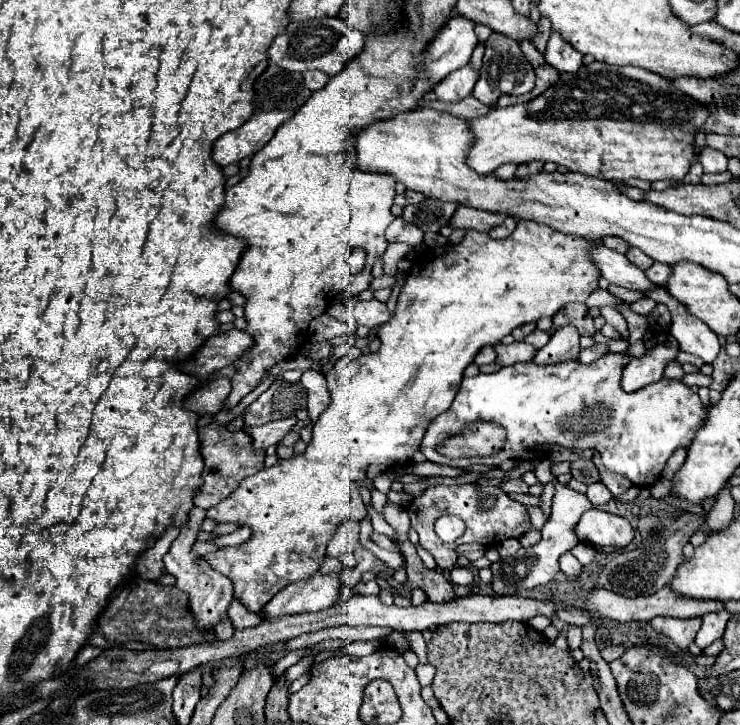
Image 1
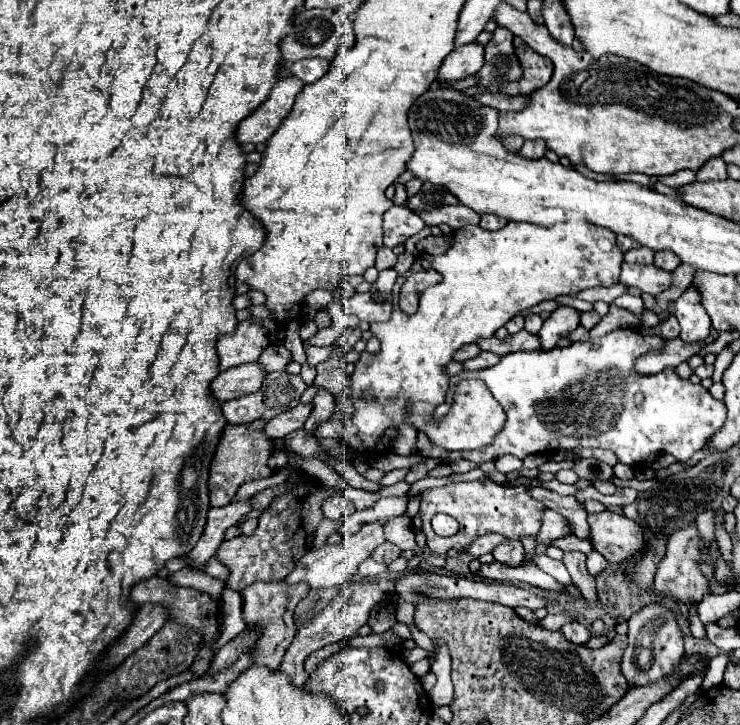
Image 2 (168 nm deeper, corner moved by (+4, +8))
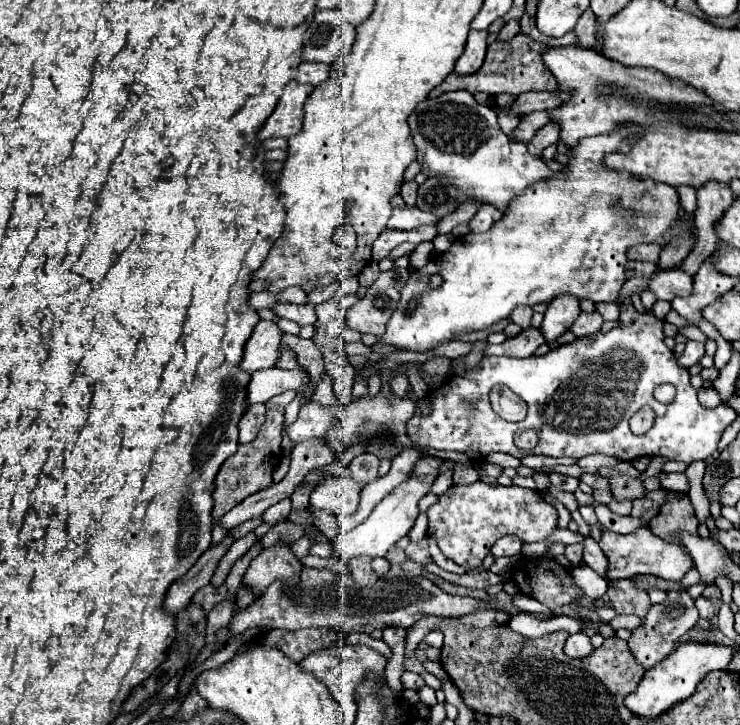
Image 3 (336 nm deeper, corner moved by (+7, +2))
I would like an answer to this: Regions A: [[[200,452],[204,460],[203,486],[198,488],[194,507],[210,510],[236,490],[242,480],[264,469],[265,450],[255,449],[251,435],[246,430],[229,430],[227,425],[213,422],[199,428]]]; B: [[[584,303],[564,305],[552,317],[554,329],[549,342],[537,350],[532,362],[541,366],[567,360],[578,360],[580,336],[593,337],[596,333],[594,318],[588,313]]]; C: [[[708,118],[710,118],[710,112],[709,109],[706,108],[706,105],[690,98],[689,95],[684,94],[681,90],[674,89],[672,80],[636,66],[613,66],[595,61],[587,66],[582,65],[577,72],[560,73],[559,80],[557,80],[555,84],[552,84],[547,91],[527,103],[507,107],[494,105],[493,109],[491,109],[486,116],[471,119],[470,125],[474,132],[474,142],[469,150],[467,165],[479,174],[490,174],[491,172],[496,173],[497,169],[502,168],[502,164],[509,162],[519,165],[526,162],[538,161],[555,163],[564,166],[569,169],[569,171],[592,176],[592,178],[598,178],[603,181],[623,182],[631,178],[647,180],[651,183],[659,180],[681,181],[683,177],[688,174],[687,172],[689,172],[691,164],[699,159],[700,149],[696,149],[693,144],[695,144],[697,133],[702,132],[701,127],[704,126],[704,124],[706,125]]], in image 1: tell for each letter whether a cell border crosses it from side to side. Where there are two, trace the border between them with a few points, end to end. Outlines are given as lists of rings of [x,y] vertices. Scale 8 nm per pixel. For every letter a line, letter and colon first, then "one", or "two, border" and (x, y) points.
A: one
B: two, border (554, 329), (563, 324), (572, 324), (580, 335)
C: one

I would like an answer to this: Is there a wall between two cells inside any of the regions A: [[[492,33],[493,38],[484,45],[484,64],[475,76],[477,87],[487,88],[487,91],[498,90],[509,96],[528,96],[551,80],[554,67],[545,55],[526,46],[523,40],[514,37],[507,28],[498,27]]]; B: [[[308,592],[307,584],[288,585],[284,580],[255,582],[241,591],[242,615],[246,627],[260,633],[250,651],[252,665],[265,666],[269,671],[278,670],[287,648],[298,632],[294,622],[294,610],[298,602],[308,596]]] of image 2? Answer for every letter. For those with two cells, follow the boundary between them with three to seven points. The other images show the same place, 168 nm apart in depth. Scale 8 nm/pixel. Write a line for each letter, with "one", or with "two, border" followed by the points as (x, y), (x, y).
A: two, border (514, 37), (512, 44), (523, 73), (514, 81), (502, 82), (498, 89)
B: one

